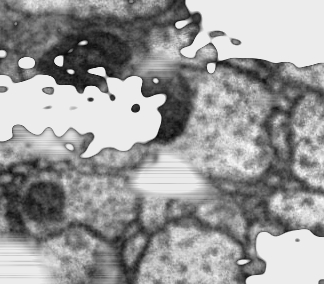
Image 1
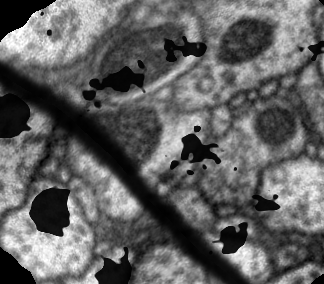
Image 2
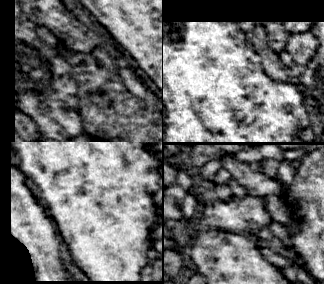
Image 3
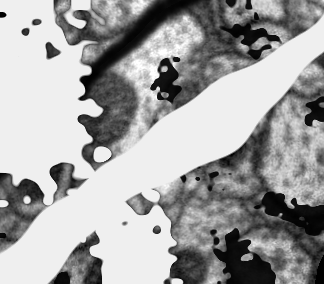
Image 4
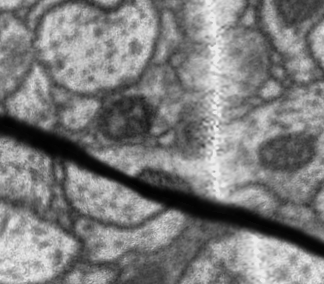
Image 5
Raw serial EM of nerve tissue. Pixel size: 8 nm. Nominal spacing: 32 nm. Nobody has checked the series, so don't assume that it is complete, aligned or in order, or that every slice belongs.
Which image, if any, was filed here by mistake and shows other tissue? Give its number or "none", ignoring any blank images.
3

